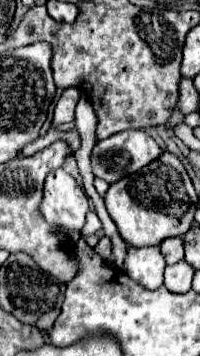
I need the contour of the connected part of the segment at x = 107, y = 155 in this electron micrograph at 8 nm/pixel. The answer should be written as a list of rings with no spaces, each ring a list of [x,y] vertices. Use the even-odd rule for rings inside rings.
[[[123,130],[99,140],[91,152],[93,176],[117,182],[161,156],[161,148],[145,130]]]

